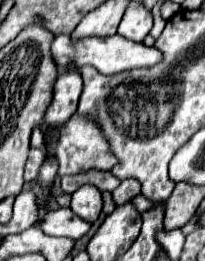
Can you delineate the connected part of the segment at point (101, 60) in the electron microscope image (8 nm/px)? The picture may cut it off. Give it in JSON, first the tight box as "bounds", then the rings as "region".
{"bounds":[52,34,162,74],"region":[[[60,34],[52,42],[52,54],[60,68],[64,68],[68,64],[74,64],[76,68],[92,64],[102,74],[118,74],[118,72],[134,70],[134,68],[150,68],[162,60],[162,52],[158,48],[130,42],[128,38],[122,38],[120,34],[114,34],[110,38],[82,38],[76,44],[70,40],[70,36]]]}

